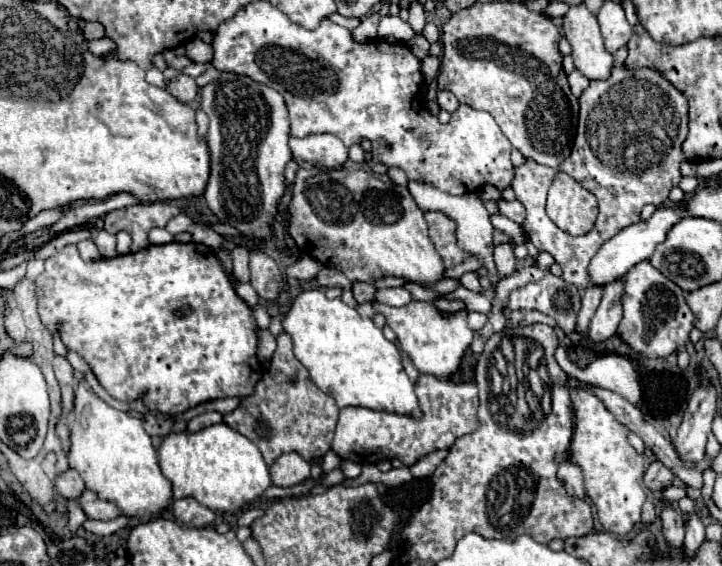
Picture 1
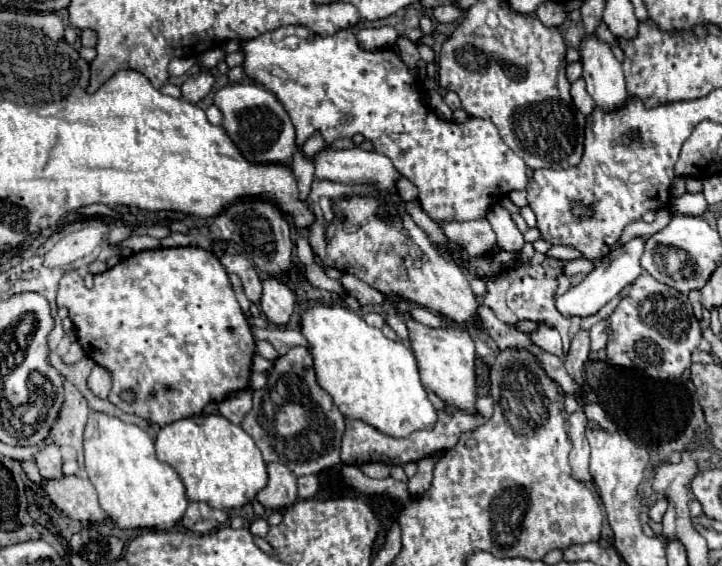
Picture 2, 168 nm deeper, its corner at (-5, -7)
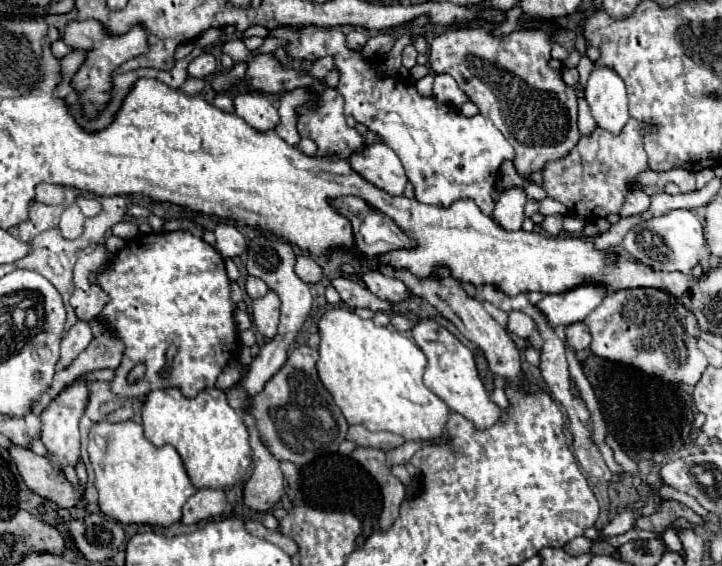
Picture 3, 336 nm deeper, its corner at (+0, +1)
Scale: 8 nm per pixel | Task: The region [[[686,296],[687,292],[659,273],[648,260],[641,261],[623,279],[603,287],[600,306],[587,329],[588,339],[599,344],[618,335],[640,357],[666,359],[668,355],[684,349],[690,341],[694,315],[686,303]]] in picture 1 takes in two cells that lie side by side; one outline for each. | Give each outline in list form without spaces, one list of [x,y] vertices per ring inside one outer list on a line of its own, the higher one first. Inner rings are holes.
[[[648,260],[641,261],[632,267],[623,277],[622,308],[623,316],[618,325],[617,333],[621,341],[640,357],[646,359],[666,359],[668,355],[684,349],[690,341],[689,335],[694,327],[694,315],[686,303],[687,292],[683,291],[674,281],[667,279]]]
[[[618,279],[603,287],[600,306],[594,312],[589,329],[587,329],[590,341],[599,344],[616,335],[623,316],[622,292],[623,279]]]

